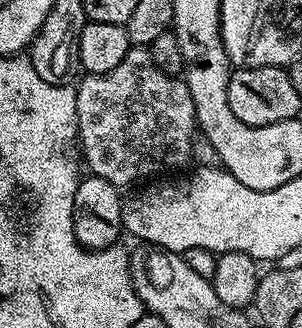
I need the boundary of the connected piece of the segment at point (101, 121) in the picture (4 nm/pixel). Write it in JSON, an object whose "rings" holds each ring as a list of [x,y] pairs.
{"rings":[[[144,46],[129,47],[126,58],[122,58],[122,62],[118,62],[118,66],[114,66],[114,70],[110,70],[106,74],[94,74],[93,76],[85,75],[81,84],[75,85],[76,89],[76,131],[78,133],[78,148],[84,151],[84,160],[88,163],[87,171],[98,178],[106,178],[106,182],[117,186],[125,186],[131,180],[140,180],[143,176],[152,176],[148,178],[156,178],[159,172],[168,172],[164,174],[172,174],[175,168],[180,168],[184,163],[192,160],[192,140],[198,133],[198,125],[196,122],[196,111],[194,110],[194,98],[190,98],[190,90],[188,84],[180,76],[171,76],[162,70],[158,70],[158,66],[154,66],[154,58],[151,51]]]}

